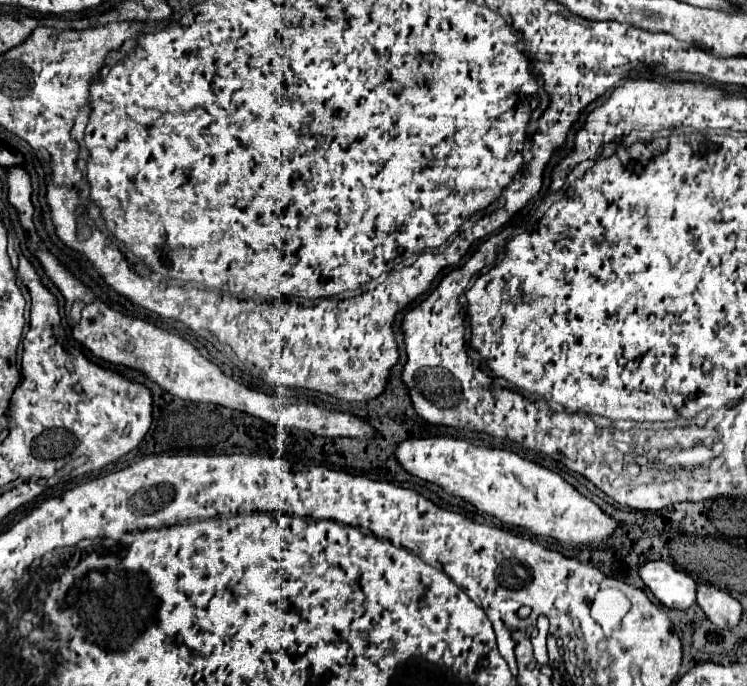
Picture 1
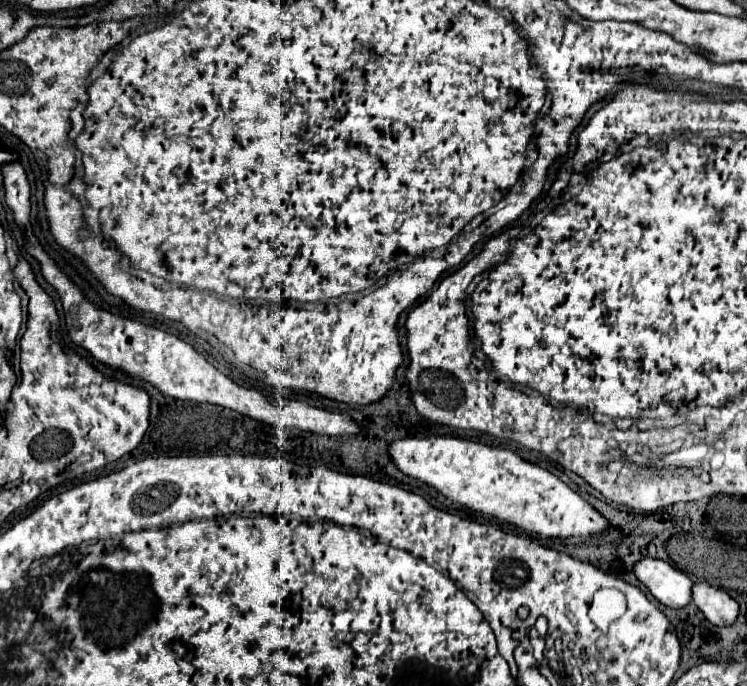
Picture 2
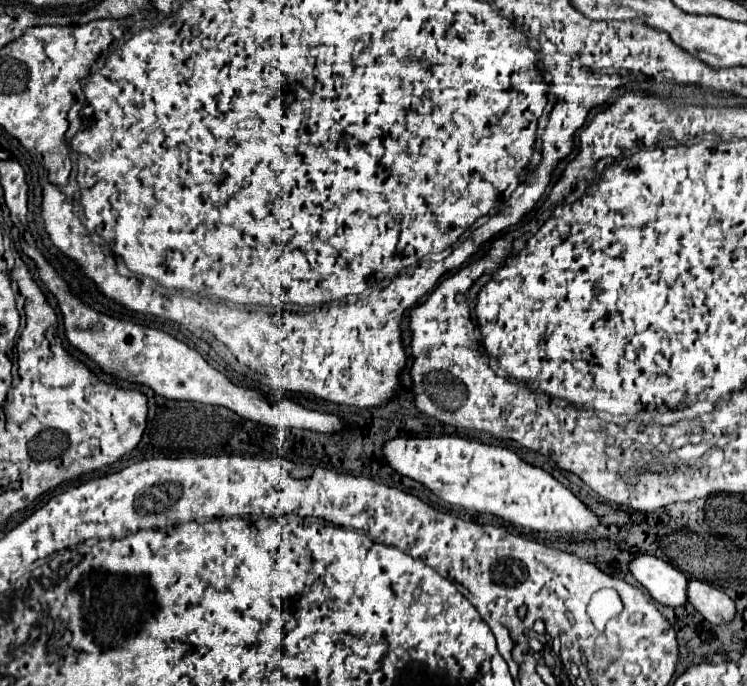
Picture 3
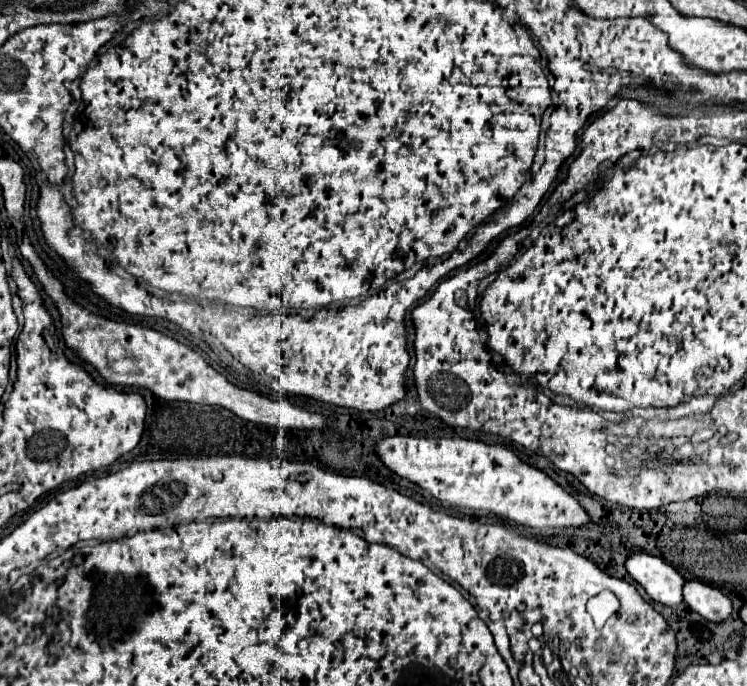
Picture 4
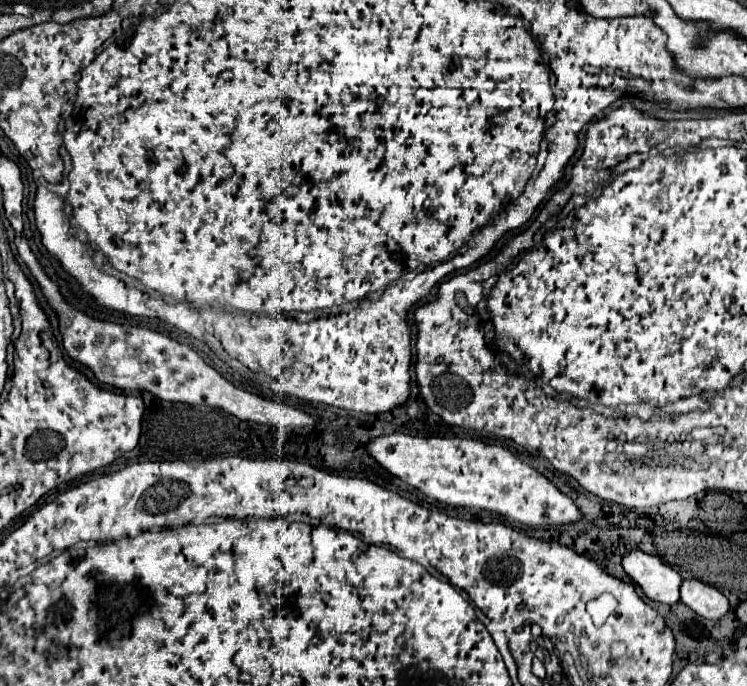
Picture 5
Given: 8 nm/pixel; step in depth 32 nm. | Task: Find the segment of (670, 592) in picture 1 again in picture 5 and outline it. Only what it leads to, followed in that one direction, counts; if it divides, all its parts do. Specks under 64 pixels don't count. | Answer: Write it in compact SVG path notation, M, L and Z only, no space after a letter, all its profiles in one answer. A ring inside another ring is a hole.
M630 550L622 558L622 568L650 600L670 606L680 600L682 578L658 556L650 556L642 550Z

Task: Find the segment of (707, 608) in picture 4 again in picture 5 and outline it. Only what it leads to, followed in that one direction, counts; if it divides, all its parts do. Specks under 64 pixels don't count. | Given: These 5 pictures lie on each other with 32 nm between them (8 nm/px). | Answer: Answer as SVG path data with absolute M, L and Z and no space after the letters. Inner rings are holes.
M696 578L682 580L680 602L686 604L690 610L694 610L698 616L708 620L720 620L730 610L728 598L720 590Z

